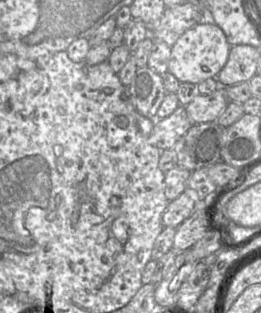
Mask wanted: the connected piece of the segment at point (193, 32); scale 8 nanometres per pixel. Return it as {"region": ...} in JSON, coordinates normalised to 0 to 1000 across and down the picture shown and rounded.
{"region":[[[778,64],[709,99],[655,147],[640,230],[667,240],[690,265],[759,268],[801,249],[828,249],[870,198],[885,144],[851,93],[808,64]]]}

